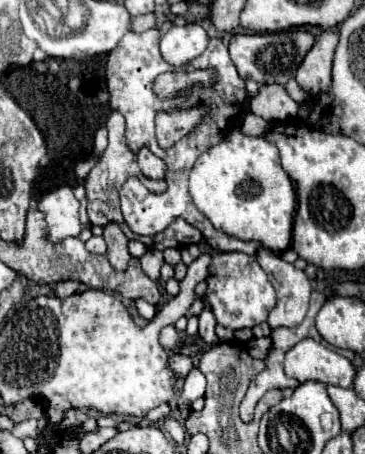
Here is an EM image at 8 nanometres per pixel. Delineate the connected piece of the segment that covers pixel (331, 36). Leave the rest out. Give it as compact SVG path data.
M326 29L316 37L312 49L306 53L302 65L296 71L296 81L300 83L302 89L306 89L312 95L328 91L336 45L338 45L338 33L332 29Z

